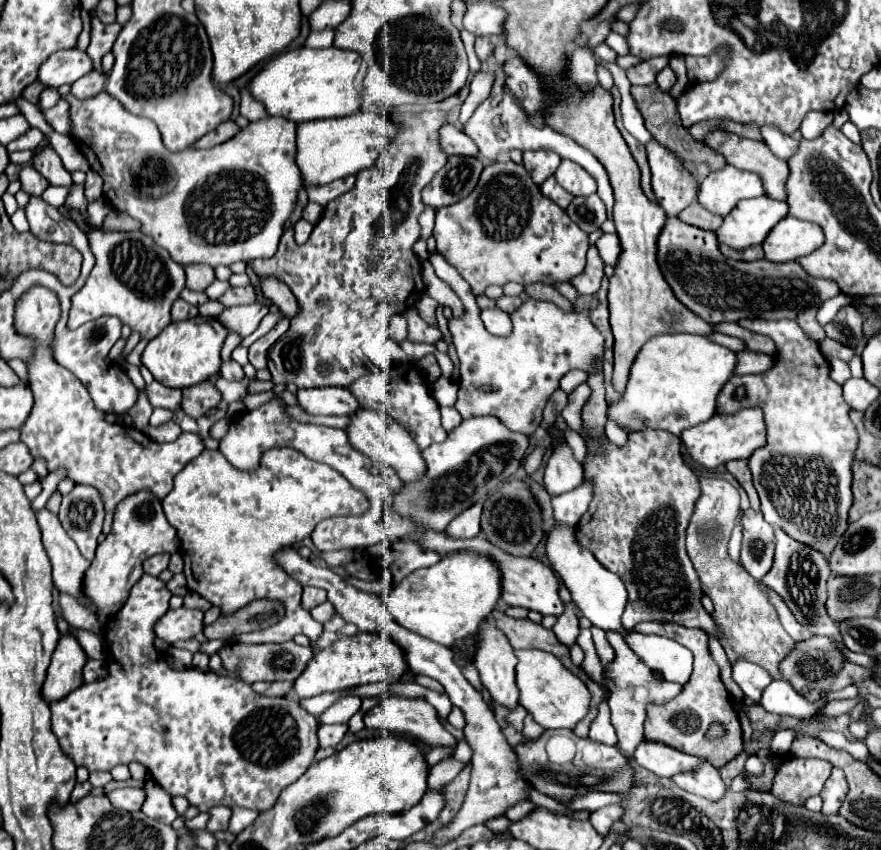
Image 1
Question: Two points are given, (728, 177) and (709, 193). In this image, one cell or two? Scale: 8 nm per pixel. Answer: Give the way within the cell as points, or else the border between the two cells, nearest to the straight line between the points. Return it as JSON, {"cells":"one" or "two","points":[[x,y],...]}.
{"cells":"one","points":[[718,185]]}

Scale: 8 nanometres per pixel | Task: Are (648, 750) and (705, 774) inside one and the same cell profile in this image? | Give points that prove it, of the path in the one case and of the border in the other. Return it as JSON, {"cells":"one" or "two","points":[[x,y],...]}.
{"cells":"two","points":[[672,778],[674,775],[677,775],[682,771],[693,770],[693,768],[700,766],[702,763],[705,763],[706,761]]}

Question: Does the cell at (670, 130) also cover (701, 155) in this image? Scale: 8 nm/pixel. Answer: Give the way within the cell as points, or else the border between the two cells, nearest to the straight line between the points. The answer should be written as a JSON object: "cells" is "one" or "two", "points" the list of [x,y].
{"cells":"one","points":[[681,149]]}

